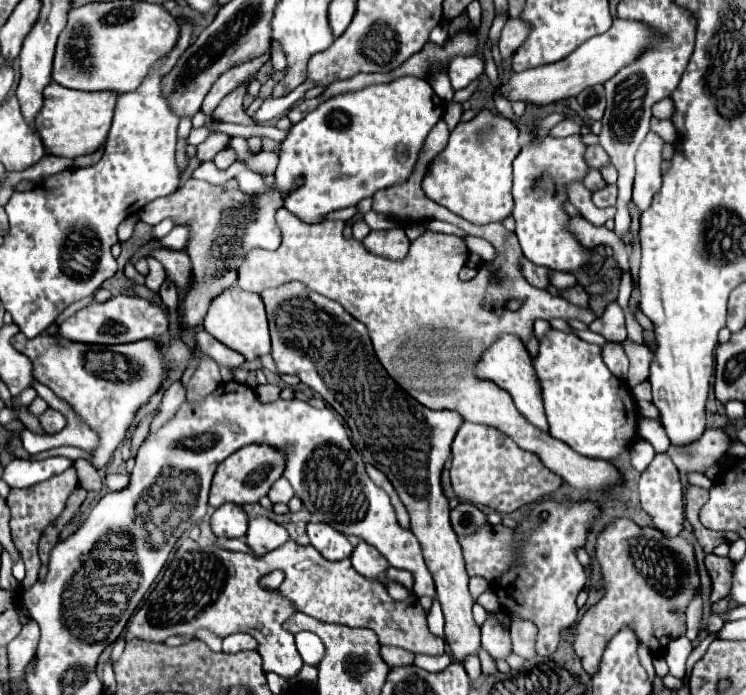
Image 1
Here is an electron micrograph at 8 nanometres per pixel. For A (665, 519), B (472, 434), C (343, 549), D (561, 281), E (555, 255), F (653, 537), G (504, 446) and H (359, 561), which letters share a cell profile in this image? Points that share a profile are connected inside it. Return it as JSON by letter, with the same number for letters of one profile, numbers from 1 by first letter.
{"A":1,"B":2,"C":3,"D":4,"E":5,"F":6,"G":2,"H":7}

